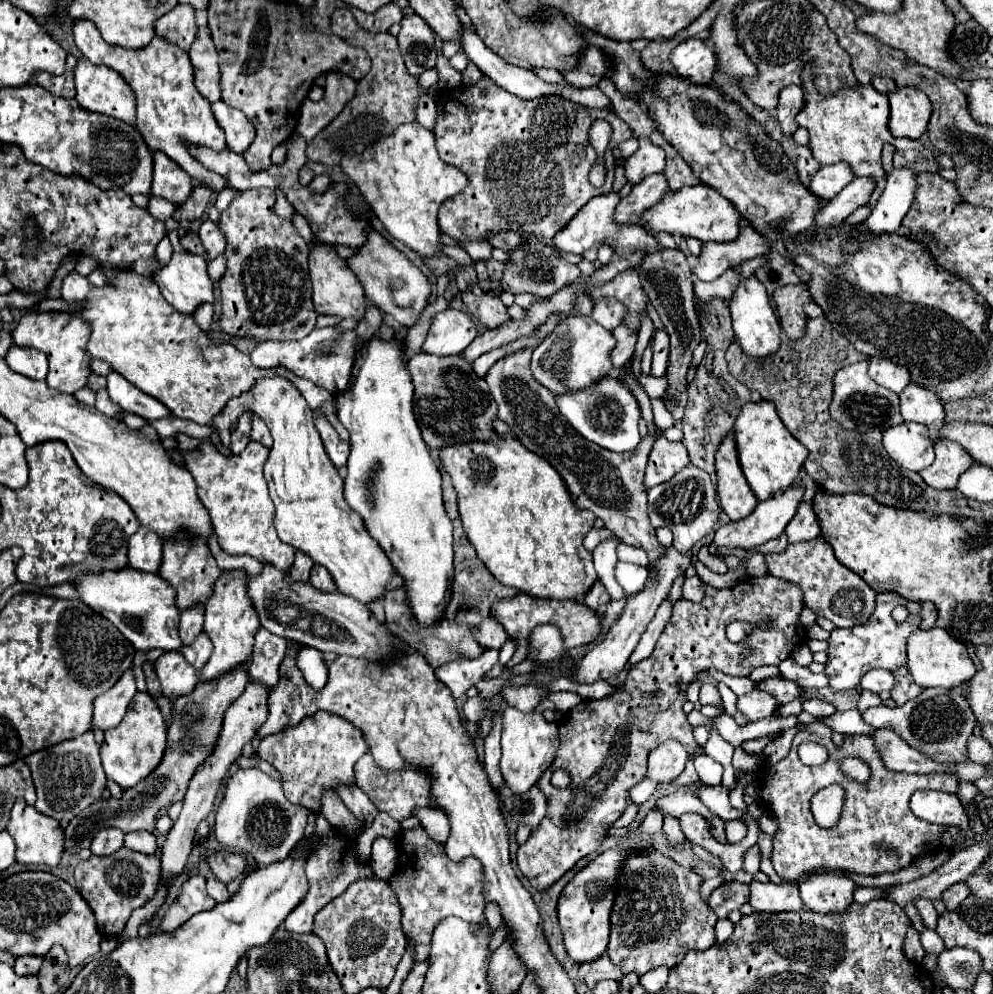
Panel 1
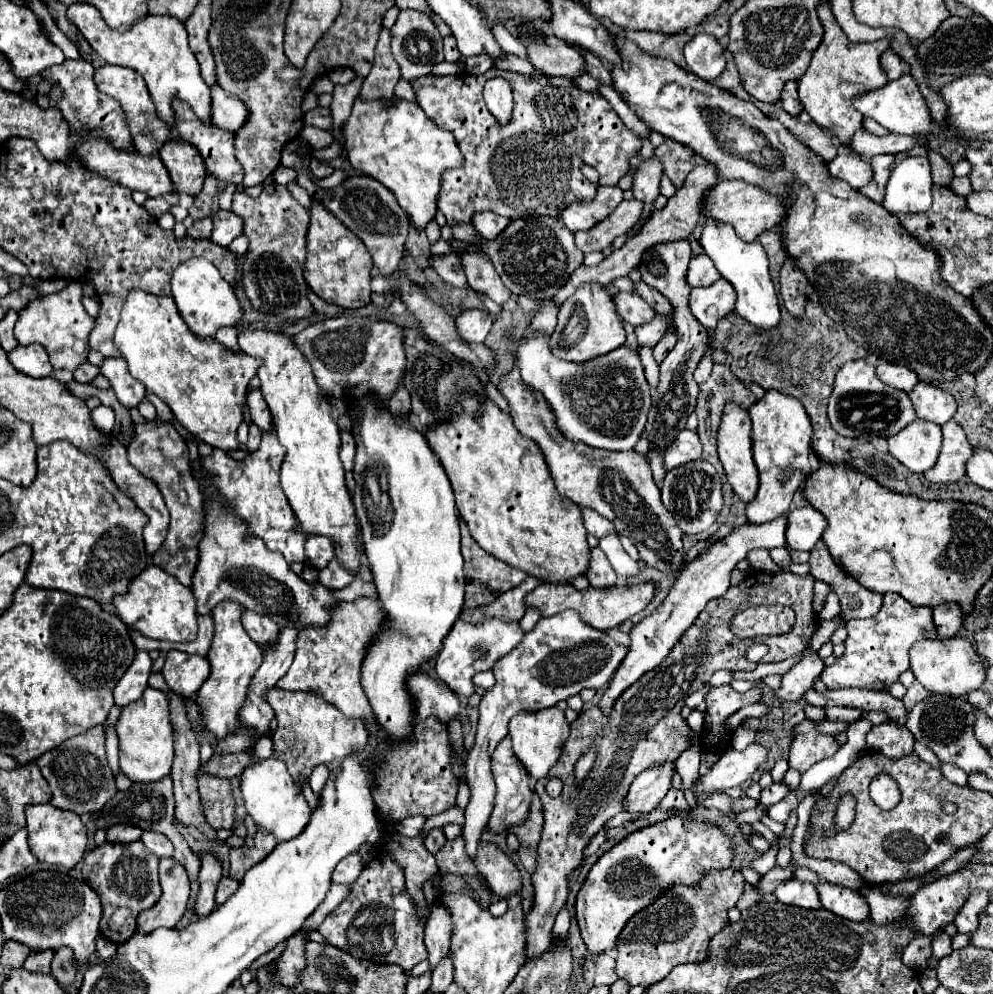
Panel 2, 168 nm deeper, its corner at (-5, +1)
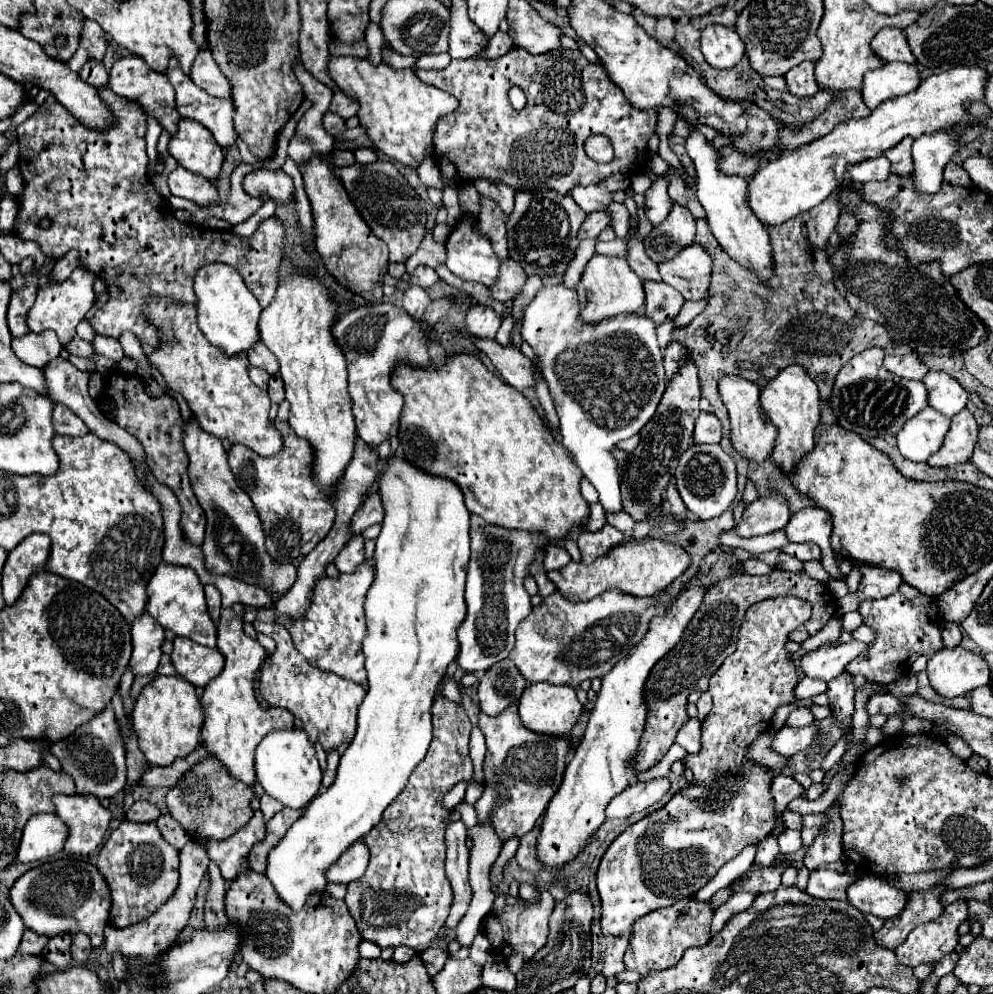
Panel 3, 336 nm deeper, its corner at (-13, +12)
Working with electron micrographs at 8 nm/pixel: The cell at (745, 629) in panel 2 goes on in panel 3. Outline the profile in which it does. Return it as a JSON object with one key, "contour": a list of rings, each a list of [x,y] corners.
{"contour":[[[773,597],[773,599],[765,599],[765,601],[759,601],[759,603],[755,603],[755,605],[749,607],[749,611],[747,611],[747,615],[745,615],[745,619],[743,619],[743,623],[741,623],[739,643],[737,643],[735,653],[729,655],[729,657],[723,661],[723,665],[711,675],[709,693],[711,693],[711,697],[713,697],[713,709],[711,709],[711,713],[707,715],[707,719],[703,721],[703,727],[701,727],[701,731],[703,731],[703,735],[701,735],[701,751],[699,751],[699,753],[687,753],[687,757],[685,757],[685,761],[683,761],[685,767],[689,767],[689,769],[693,771],[693,783],[687,785],[685,789],[677,791],[665,807],[661,807],[661,809],[649,813],[649,815],[643,817],[641,821],[637,821],[637,823],[633,823],[631,827],[627,827],[627,829],[609,845],[607,853],[603,855],[603,859],[601,859],[601,863],[599,863],[599,871],[597,871],[597,889],[599,889],[599,895],[601,895],[601,909],[603,909],[603,911],[601,911],[601,929],[603,929],[603,935],[631,937],[631,933],[633,933],[633,923],[635,923],[637,919],[641,919],[643,915],[647,915],[647,913],[651,913],[651,911],[657,911],[657,909],[661,909],[661,907],[669,907],[669,905],[673,905],[673,903],[677,903],[677,901],[681,901],[681,899],[691,899],[691,895],[695,895],[701,887],[705,887],[705,885],[709,883],[709,879],[713,879],[713,877],[717,875],[717,871],[719,871],[727,861],[731,861],[733,857],[737,857],[737,855],[743,851],[743,847],[747,847],[747,845],[757,845],[761,839],[765,839],[767,835],[771,835],[773,829],[775,829],[777,825],[783,825],[781,813],[775,811],[775,799],[773,799],[773,795],[771,795],[771,783],[773,783],[773,773],[771,773],[771,769],[769,769],[769,767],[763,767],[763,765],[757,765],[757,763],[753,763],[753,761],[749,761],[745,755],[747,755],[749,745],[751,745],[759,735],[763,735],[763,733],[769,729],[775,711],[777,711],[779,707],[783,707],[783,705],[789,705],[789,703],[795,703],[795,701],[797,701],[797,697],[795,697],[795,685],[799,683],[797,667],[795,667],[795,663],[791,661],[791,653],[785,649],[785,645],[787,645],[787,641],[789,641],[789,633],[791,633],[793,629],[797,629],[799,625],[803,625],[809,617],[811,617],[811,605],[809,605],[805,599],[799,599],[799,597]]]}

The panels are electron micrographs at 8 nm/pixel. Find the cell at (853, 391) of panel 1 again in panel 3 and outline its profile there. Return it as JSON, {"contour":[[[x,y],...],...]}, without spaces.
{"contour":[[[877,347],[861,351],[835,377],[831,409],[837,417],[837,423],[843,429],[855,431],[861,437],[897,435],[905,421],[927,407],[925,385],[921,381],[909,381],[889,373],[883,367],[883,357],[885,351]]]}

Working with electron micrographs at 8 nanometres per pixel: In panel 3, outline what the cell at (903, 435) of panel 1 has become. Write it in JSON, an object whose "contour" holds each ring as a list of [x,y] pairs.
{"contour":[[[925,407],[897,433],[897,449],[911,461],[927,461],[931,453],[941,447],[947,431],[949,419],[935,409]]]}

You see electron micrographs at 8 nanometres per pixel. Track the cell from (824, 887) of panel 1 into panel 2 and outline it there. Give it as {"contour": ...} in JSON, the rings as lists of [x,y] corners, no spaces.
{"contour":[[[821,882],[815,888],[825,910],[857,922],[869,916],[869,906],[865,900],[859,900],[859,892],[829,882]]]}

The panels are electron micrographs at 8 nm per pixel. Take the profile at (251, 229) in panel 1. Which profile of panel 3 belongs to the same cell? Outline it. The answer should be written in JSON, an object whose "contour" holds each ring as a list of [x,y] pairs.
{"contour":[[[255,169],[243,177],[243,189],[253,197],[271,197],[277,203],[287,203],[293,197],[293,179],[281,169]]]}

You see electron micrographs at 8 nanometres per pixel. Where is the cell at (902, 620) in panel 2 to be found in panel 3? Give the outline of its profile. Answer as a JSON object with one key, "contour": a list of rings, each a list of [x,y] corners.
{"contour":[[[903,583],[899,591],[885,599],[865,601],[859,605],[859,613],[863,617],[863,623],[877,631],[877,639],[871,645],[871,651],[859,655],[859,659],[853,659],[845,669],[851,671],[851,675],[863,675],[867,681],[889,685],[895,679],[907,675],[911,669],[911,663],[919,655],[933,655],[935,651],[943,649],[941,641],[941,613],[935,597],[923,595],[915,587]]]}

